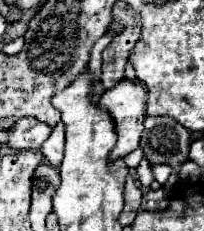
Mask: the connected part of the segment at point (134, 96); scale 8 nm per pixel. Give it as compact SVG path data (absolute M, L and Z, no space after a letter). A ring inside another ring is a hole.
M128 79L120 81L102 95L100 107L110 113L118 131L118 141L108 155L110 161L124 159L128 153L132 153L138 147L140 133L144 127L146 99L148 93L144 85L134 85Z

